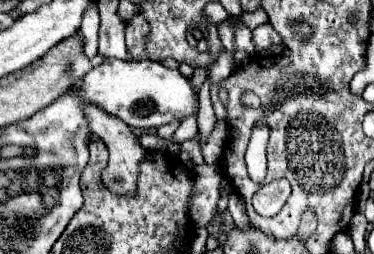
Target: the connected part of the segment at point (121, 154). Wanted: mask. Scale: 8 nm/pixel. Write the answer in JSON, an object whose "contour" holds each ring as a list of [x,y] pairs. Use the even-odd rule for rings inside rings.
{"contour":[[[85,104],[85,112],[87,112],[87,120],[89,120],[89,128],[91,128],[93,136],[103,140],[103,144],[109,150],[109,164],[103,170],[103,184],[107,184],[107,188],[111,188],[111,192],[115,192],[115,194],[133,196],[135,180],[139,178],[139,164],[145,160],[147,152],[141,148],[139,138],[133,134],[133,130],[127,124],[123,124],[121,120],[117,120],[115,116],[109,116],[107,112],[103,112],[91,104]]]}

